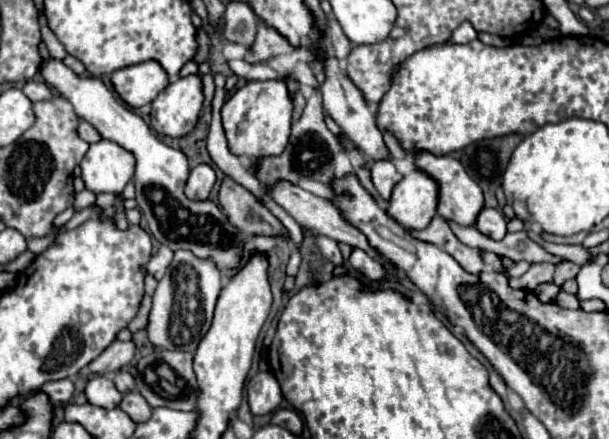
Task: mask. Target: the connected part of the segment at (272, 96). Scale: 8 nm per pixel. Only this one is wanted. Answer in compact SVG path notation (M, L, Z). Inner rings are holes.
M250 81L240 87L222 107L222 123L228 147L234 155L262 159L284 151L290 137L292 97L284 81Z

